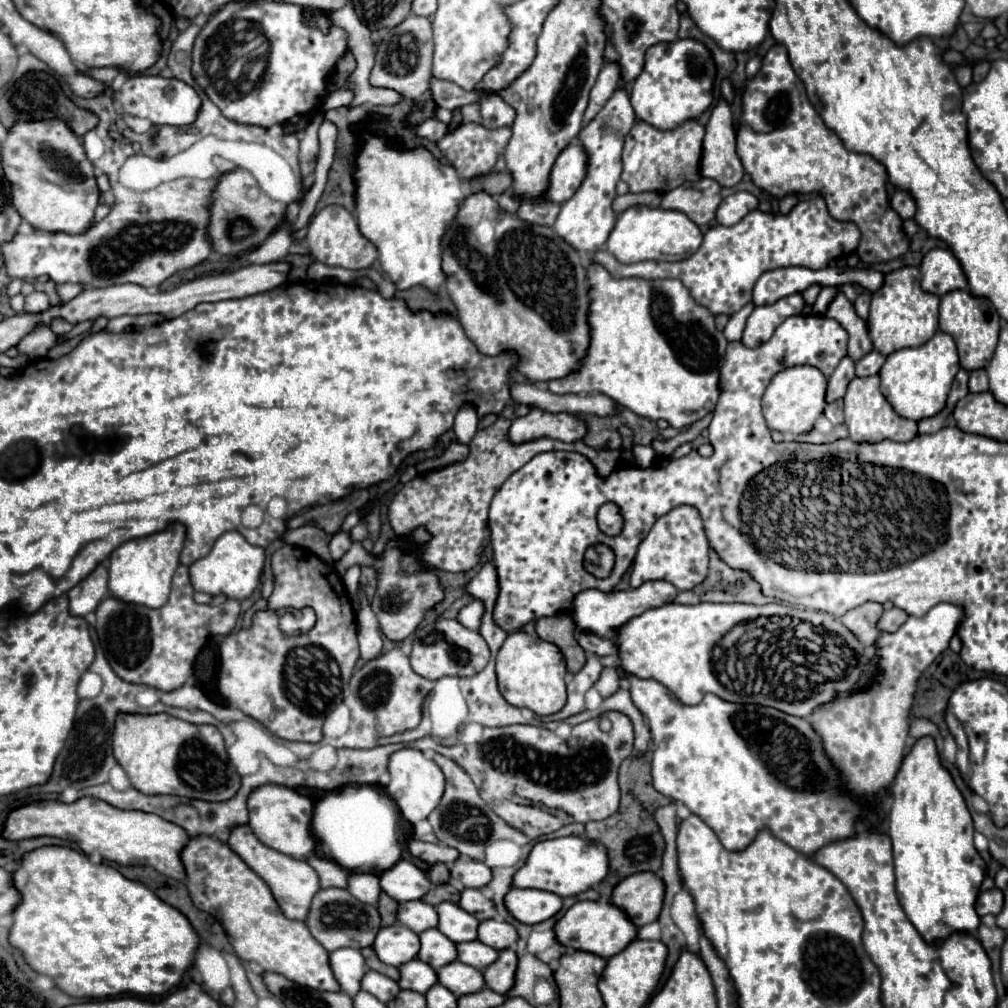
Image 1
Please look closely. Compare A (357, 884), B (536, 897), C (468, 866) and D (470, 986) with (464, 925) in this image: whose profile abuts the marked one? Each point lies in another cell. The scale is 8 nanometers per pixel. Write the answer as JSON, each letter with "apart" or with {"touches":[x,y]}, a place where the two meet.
{"A":"apart","B":"apart","C":"apart","D":"apart"}

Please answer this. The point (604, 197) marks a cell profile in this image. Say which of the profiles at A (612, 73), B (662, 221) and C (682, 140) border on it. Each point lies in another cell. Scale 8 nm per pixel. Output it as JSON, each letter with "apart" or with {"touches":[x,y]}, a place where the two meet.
{"A":{"touches":[602,106]},"B":{"touches":[611,231]},"C":{"touches":[622,150]}}

